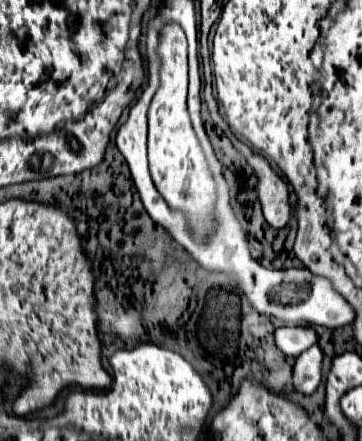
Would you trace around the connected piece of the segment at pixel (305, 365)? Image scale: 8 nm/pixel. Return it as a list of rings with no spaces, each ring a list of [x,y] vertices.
[[[312,345],[300,357],[296,357],[292,373],[294,389],[304,395],[314,393],[320,383],[320,371],[322,371],[322,351],[318,345]]]

